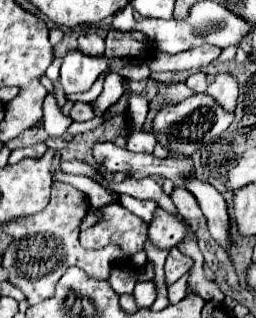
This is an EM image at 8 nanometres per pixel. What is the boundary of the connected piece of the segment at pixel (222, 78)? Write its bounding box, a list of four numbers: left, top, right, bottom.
[207,73,237,113]

